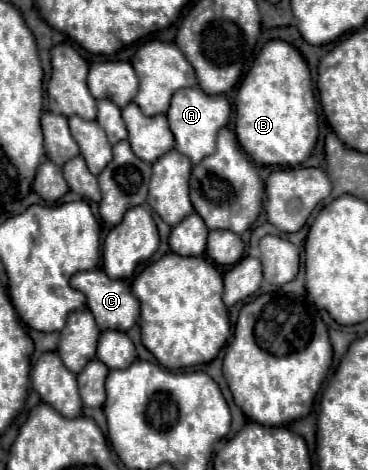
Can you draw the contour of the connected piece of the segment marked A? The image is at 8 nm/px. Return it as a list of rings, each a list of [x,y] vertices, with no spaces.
[[[184,88],[172,96],[166,118],[168,118],[170,130],[176,138],[174,148],[180,150],[184,156],[188,156],[192,160],[192,164],[198,164],[202,158],[206,158],[214,152],[216,134],[222,126],[228,124],[230,104],[228,104],[226,96],[206,96],[200,88]]]

